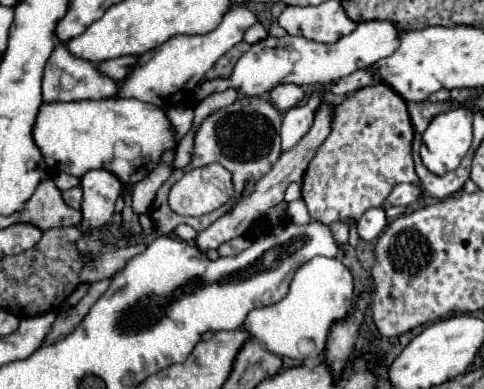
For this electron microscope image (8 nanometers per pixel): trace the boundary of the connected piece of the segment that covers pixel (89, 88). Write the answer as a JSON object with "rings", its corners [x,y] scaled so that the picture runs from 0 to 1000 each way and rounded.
{"rings":[[[126,108],[114,118],[110,139],[101,144],[101,154],[93,165],[93,195],[89,195],[93,262],[213,257],[213,252],[233,252],[242,237],[246,237],[246,211],[229,206],[225,195],[205,195],[205,180],[188,159],[147,144],[147,134],[138,134],[138,118]]]}

